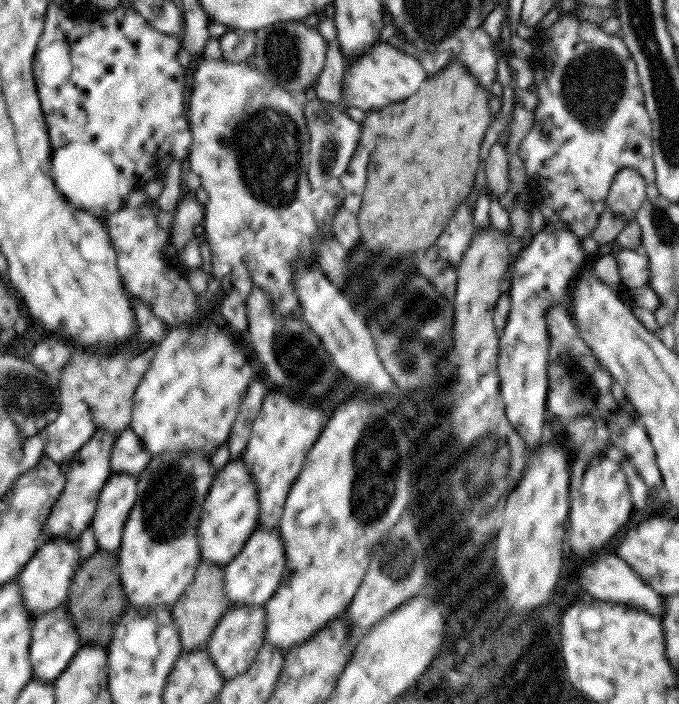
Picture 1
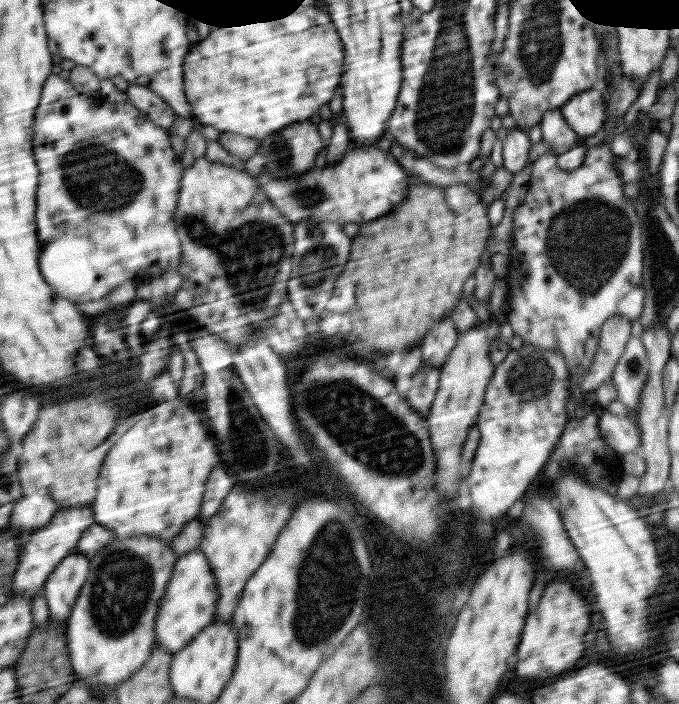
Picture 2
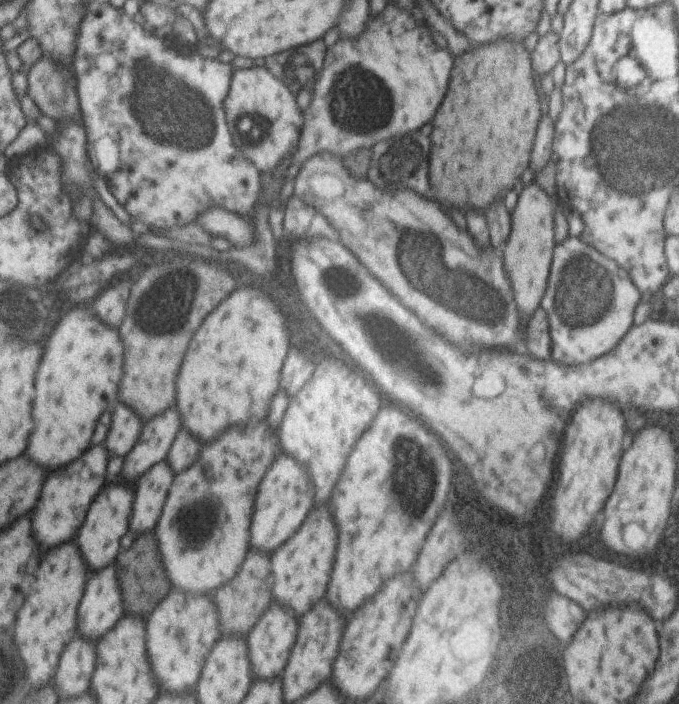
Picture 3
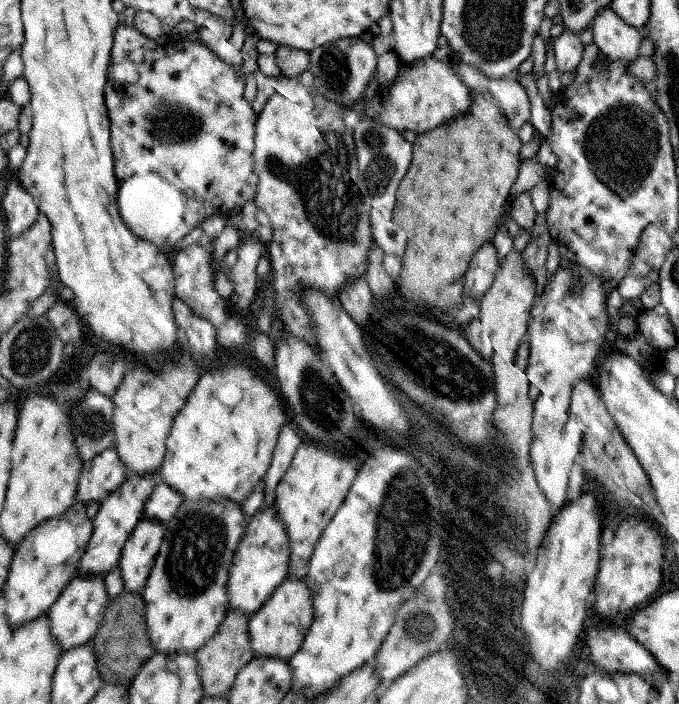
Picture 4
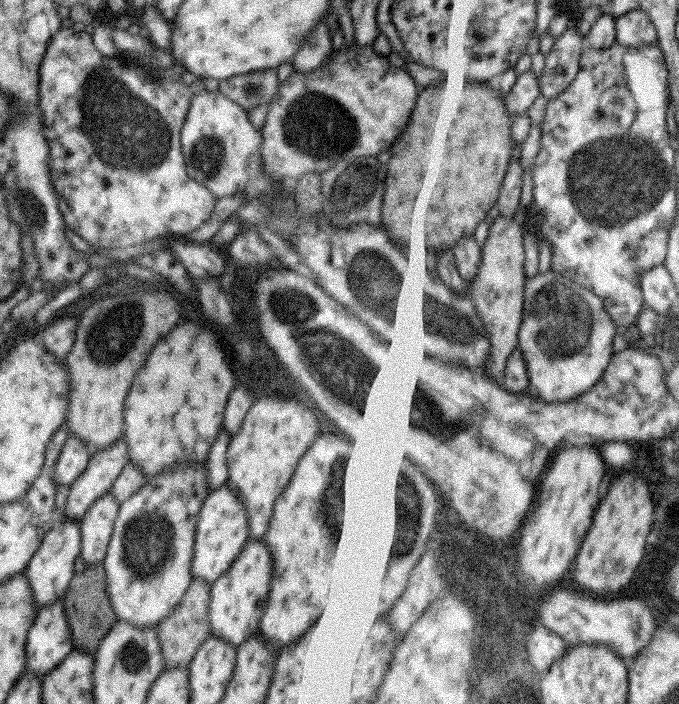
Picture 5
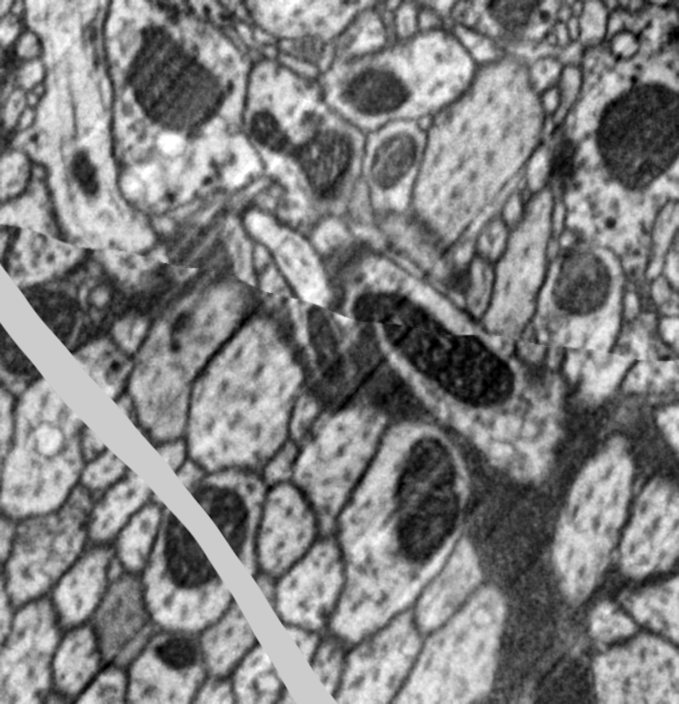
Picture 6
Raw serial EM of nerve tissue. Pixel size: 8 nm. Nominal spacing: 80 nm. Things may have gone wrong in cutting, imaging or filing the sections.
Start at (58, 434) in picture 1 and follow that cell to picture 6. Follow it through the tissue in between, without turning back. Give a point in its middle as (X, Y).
(102, 474)

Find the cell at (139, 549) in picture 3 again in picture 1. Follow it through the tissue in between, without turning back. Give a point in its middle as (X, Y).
(98, 601)

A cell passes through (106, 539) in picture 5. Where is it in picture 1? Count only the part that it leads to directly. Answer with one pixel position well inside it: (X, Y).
(120, 494)

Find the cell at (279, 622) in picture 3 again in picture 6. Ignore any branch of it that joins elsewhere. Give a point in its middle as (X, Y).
(259, 684)

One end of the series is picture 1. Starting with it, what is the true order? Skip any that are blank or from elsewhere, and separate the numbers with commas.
1, 4, 2, 6, 5, 3

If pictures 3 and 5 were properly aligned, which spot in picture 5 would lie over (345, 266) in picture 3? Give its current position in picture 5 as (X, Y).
(297, 288)

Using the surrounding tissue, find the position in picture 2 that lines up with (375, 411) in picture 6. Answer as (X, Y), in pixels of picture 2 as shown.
(288, 483)

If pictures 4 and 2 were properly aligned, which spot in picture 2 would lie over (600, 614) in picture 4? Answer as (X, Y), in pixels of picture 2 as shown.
(516, 688)

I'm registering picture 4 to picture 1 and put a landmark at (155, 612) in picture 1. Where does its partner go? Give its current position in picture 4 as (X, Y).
(174, 667)

